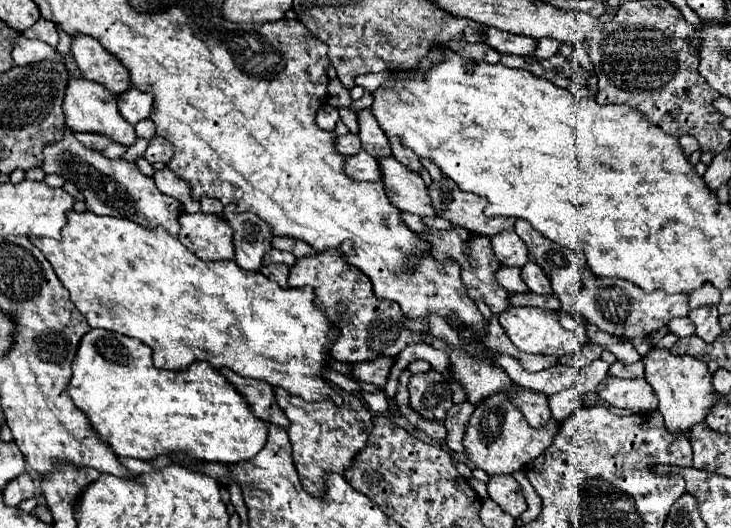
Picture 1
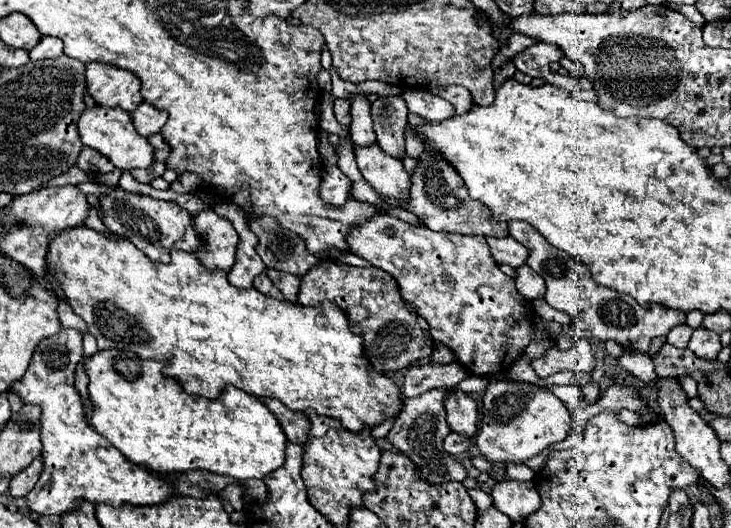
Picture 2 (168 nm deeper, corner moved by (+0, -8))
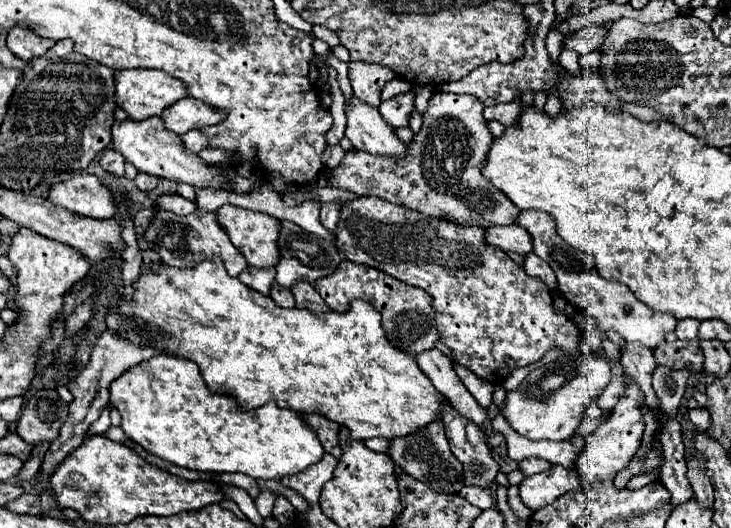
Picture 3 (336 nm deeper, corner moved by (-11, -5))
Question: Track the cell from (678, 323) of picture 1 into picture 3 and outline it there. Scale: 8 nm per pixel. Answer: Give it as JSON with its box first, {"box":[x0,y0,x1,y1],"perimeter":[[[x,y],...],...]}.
{"box":[675,318,699,342],"perimeter":[[[695,318],[677,320],[675,334],[677,334],[679,340],[685,340],[685,342],[697,342],[697,340],[699,340],[699,322],[697,322]]]}

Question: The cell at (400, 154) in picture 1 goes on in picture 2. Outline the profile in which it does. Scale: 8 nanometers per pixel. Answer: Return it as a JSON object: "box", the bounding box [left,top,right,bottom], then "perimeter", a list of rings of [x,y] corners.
{"box":[372,97,408,157],"perimeter":[[[380,97],[372,103],[372,121],[378,145],[392,157],[404,155],[404,129],[408,107],[402,97]]]}

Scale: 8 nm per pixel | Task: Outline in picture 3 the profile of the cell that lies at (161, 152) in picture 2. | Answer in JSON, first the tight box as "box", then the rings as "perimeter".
{"box":[181,130,207,152],"perimeter":[[[189,130],[187,134],[181,136],[183,144],[187,146],[187,150],[195,150],[201,152],[203,148],[207,148],[207,138],[203,134],[199,134],[199,130]]]}

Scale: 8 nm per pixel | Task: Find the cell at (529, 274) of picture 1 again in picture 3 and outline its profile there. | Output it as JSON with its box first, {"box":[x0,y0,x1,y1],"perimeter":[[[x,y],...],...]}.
{"box":[523,252,557,292],"perimeter":[[[533,252],[525,256],[525,262],[523,262],[523,268],[529,276],[535,276],[539,280],[543,280],[551,292],[557,292],[557,278],[551,270],[551,266],[547,262],[543,262],[539,256],[535,256]]]}

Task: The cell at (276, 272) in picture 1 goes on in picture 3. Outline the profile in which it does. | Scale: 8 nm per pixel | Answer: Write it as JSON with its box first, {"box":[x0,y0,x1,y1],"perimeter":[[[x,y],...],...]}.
{"box":[270,282,294,306],"perimeter":[[[276,282],[272,285],[270,296],[281,306],[293,306],[294,296],[292,292],[289,289],[280,287]]]}

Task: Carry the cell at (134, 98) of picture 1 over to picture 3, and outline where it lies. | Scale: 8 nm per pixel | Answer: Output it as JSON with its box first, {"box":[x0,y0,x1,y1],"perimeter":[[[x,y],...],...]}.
{"box":[161,98,225,136],"perimeter":[[[183,98],[183,100],[175,102],[175,106],[167,106],[167,110],[163,110],[161,118],[163,118],[163,124],[167,126],[167,130],[181,136],[193,128],[221,122],[225,118],[225,114],[209,108],[207,104],[203,104],[195,98]]]}

